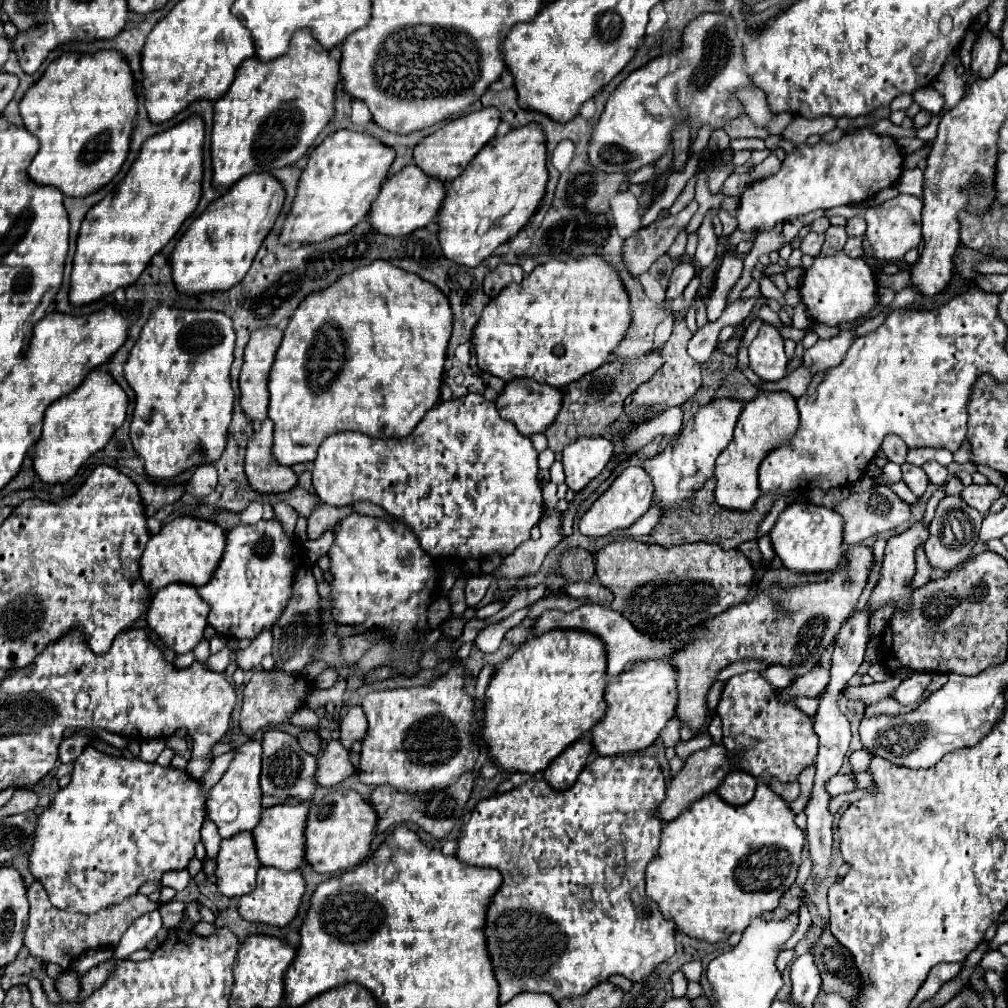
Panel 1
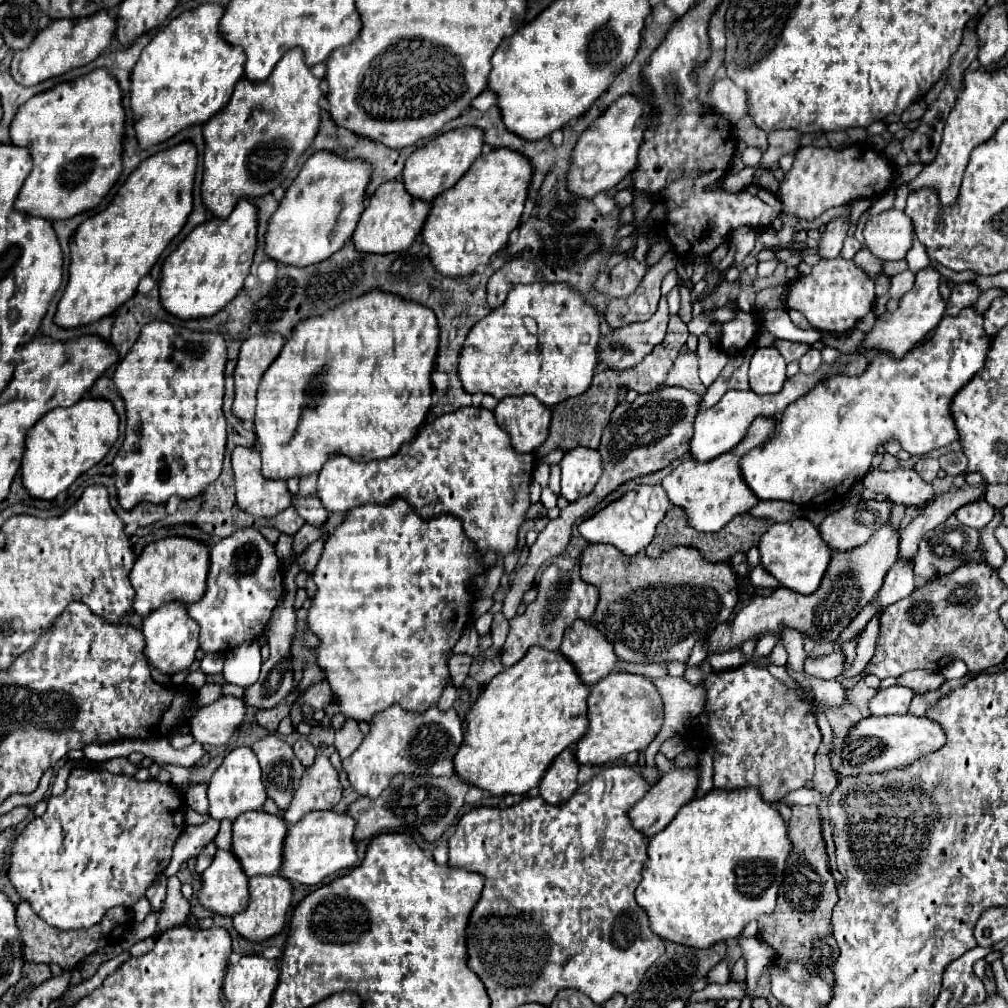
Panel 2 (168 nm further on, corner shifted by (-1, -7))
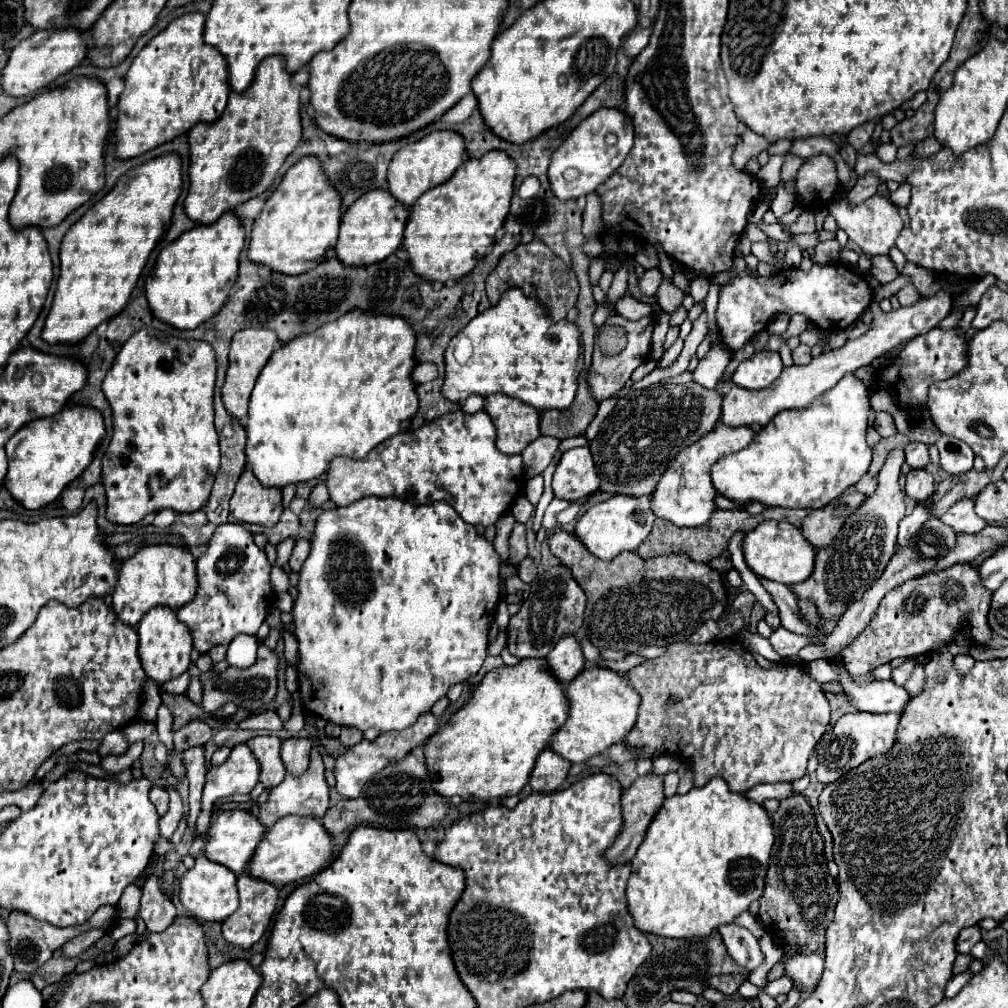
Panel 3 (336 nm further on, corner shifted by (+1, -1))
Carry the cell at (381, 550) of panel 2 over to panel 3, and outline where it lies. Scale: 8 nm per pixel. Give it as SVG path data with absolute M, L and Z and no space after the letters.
M367 496L345 508L333 508L321 512L311 538L311 554L299 572L299 596L293 606L293 622L297 626L295 636L299 642L299 690L307 710L339 726L353 726L359 730L405 730L415 724L419 714L429 712L431 706L447 694L447 690L477 674L487 656L487 630L495 618L495 606L499 600L499 566L501 560L491 542L487 542L471 524L465 524L449 504L409 504L397 498Z

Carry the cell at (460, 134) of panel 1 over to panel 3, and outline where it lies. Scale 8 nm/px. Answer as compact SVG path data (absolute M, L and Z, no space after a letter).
M435 130L417 142L405 144L397 152L397 156L393 156L387 172L389 192L405 206L413 206L427 190L449 180L453 172L463 164L463 160L465 160L465 140L461 140L461 136L457 136L453 130Z

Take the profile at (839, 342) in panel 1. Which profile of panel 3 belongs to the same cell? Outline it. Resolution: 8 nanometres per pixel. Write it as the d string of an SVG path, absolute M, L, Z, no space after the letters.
M799 344L795 350L793 350L793 362L795 364L809 364L811 360L811 348L805 346L805 344Z

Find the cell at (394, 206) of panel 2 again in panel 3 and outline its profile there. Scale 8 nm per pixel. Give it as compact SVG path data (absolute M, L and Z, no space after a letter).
M373 188L373 192L365 192L365 196L361 196L343 214L339 242L335 246L337 258L349 266L359 266L359 264L367 266L385 260L401 246L407 218L409 218L409 208L405 208L405 204L397 204L397 200L389 196L389 190Z

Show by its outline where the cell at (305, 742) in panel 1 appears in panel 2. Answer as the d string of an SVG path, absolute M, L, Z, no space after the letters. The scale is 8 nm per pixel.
M301 738L301 740L297 740L297 742L293 744L293 752L297 754L297 758L301 760L301 764L303 764L305 768L309 768L309 766L313 764L313 760L315 760L315 748L313 748L311 742L307 742L305 738Z

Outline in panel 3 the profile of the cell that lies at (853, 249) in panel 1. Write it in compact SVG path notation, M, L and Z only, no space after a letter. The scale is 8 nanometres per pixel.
M871 256L871 276L877 278L881 284L887 284L899 276L889 256Z

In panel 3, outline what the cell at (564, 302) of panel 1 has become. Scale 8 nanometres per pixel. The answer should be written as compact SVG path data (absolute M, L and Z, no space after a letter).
M509 288L505 296L497 302L497 306L487 308L479 316L475 316L457 338L467 336L473 342L473 354L465 364L459 364L453 352L445 352L445 382L443 394L453 402L465 402L471 394L489 396L493 392L503 392L507 396L519 398L525 404L535 406L537 410L563 410L573 404L573 396L577 394L577 380L583 370L583 344L581 332L571 320L551 320L545 304L541 300L533 300L525 296L521 288Z

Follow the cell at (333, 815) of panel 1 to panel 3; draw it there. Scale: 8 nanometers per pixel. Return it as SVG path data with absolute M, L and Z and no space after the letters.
M285 816L275 826L267 828L265 838L257 846L247 872L255 878L271 884L291 884L297 880L309 880L319 874L333 858L331 836L321 828L321 820L313 816Z

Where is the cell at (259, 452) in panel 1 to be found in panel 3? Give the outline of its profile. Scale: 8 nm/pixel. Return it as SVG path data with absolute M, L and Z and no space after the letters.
M249 468L243 470L231 496L231 514L239 522L273 526L283 512L281 488L261 488Z

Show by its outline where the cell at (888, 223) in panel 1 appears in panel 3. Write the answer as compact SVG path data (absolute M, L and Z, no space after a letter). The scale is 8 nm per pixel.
M839 194L831 202L829 213L836 220L837 226L843 228L865 254L889 254L889 250L895 246L897 236L903 230L903 222L899 218L897 208L883 196L873 196L865 200L865 204L849 206L846 196Z

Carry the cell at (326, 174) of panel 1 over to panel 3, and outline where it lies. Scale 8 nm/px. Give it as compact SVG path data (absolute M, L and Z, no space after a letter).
M303 156L287 170L273 196L265 202L261 214L255 218L249 258L269 266L275 272L291 276L303 274L315 268L325 258L329 248L335 248L341 216L341 194L337 194L337 188L325 180L319 158Z

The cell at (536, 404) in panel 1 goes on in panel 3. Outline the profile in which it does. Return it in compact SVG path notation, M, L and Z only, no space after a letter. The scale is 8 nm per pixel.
M487 396L483 408L497 428L497 448L503 454L519 454L529 442L539 438L541 412L509 400L509 396Z

